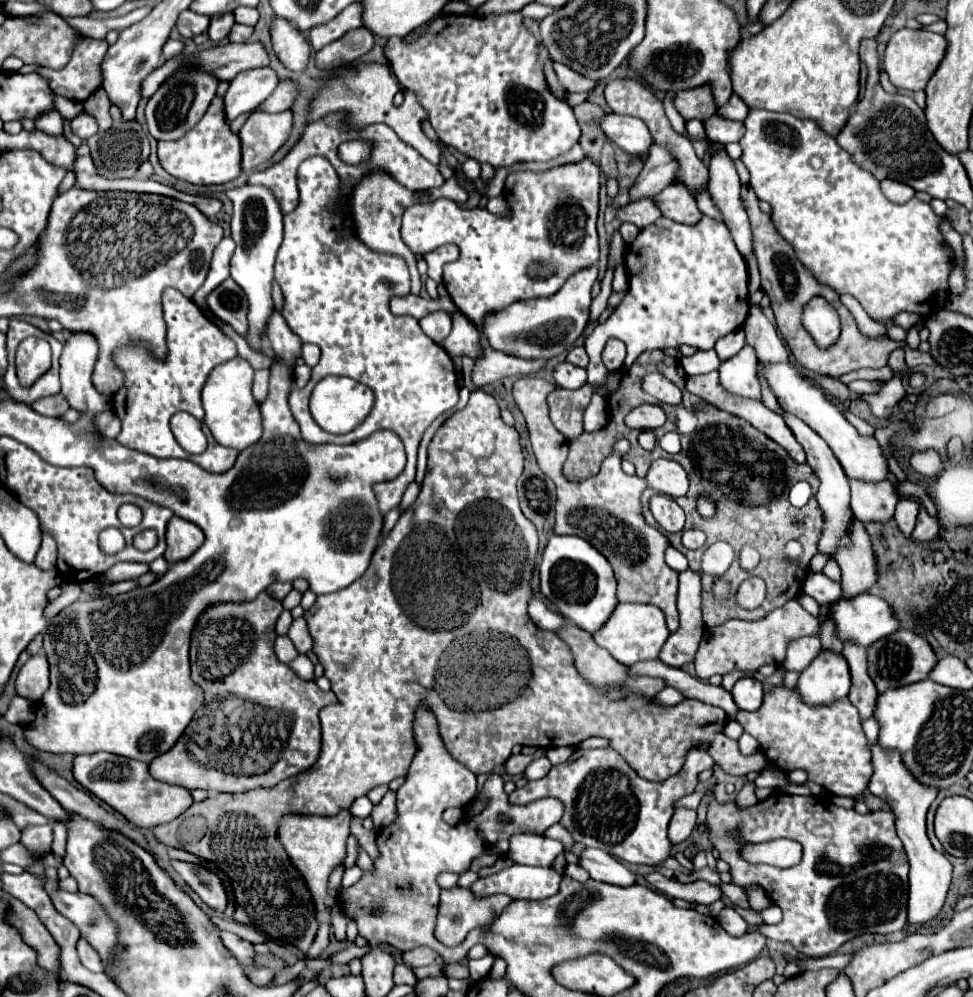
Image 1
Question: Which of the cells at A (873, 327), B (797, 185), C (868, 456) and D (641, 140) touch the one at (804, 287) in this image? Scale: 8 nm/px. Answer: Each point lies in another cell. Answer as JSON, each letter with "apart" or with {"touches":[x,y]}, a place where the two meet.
{"A":{"touches":[856,324]},"B":{"touches":[800,260]},"C":{"touches":[797,364]},"D":"apart"}

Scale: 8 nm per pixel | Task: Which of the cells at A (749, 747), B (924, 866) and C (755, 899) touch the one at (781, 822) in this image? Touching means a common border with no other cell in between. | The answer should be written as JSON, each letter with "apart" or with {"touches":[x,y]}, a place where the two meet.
{"A":"apart","B":{"touches":[908,864]},"C":{"touches":[761,888]}}

